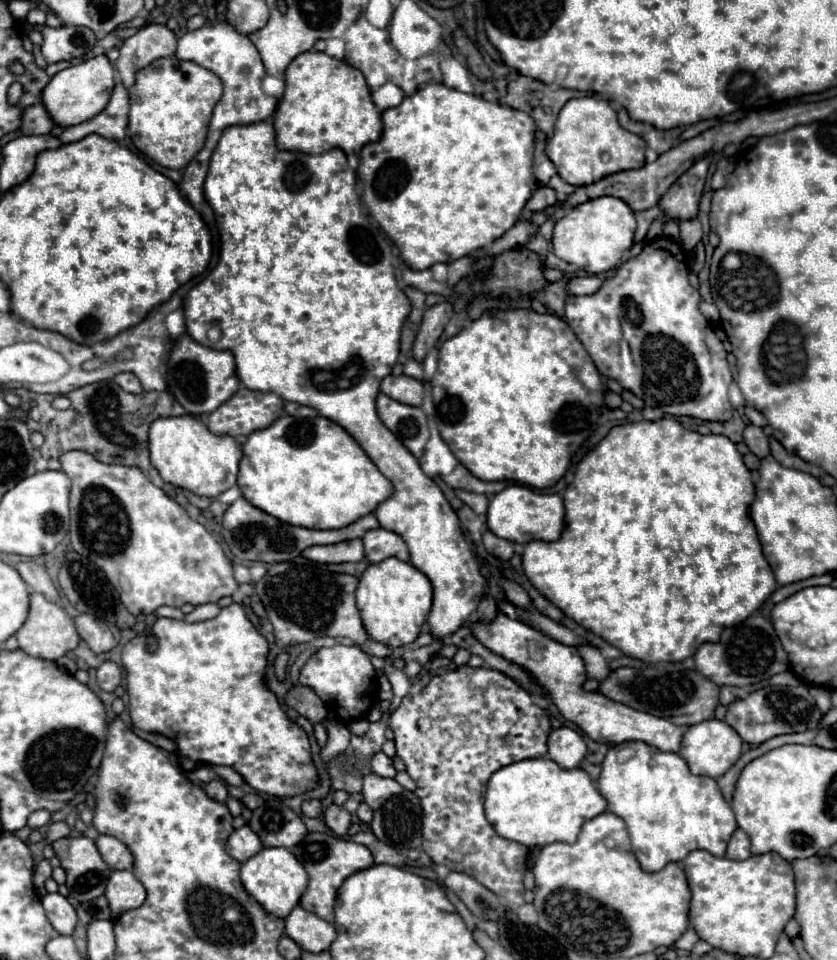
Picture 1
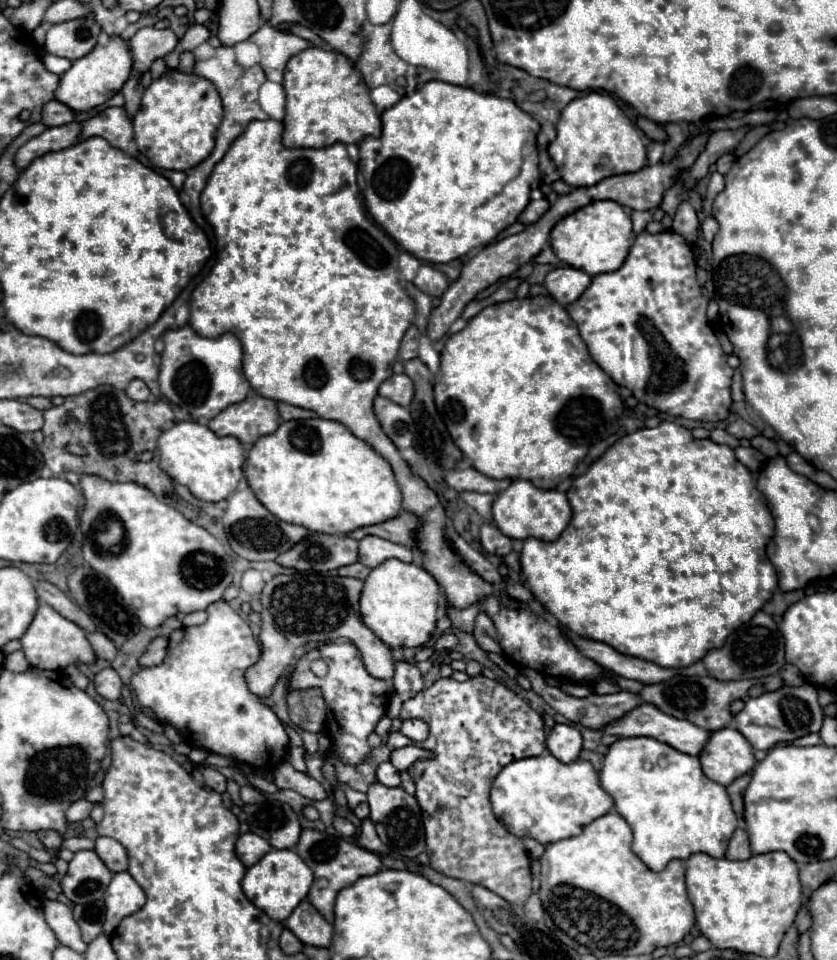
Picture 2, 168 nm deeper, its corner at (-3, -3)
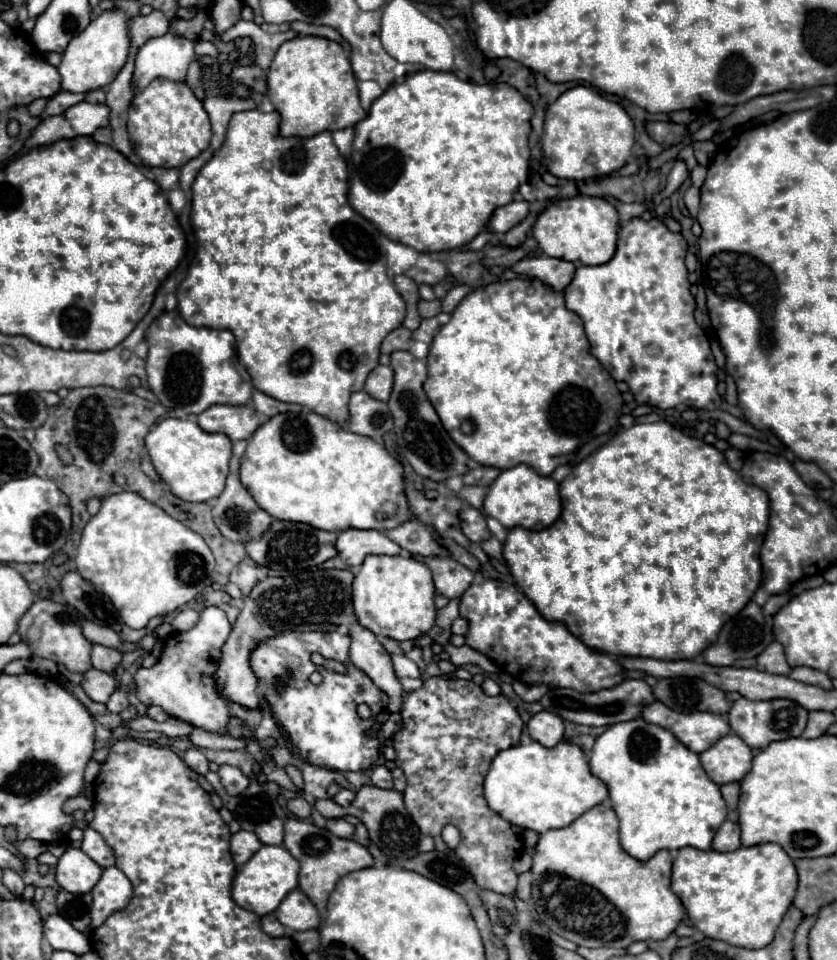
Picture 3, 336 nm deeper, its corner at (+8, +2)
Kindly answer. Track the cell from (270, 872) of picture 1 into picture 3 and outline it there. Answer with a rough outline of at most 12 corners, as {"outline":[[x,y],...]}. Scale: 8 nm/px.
{"outline":[[262,846],[234,876],[232,898],[272,914],[298,886],[284,846]]}

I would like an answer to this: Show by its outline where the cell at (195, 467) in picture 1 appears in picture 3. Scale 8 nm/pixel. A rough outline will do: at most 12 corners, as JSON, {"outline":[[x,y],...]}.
{"outline":[[166,418],[146,448],[174,496],[224,490],[228,436]]}

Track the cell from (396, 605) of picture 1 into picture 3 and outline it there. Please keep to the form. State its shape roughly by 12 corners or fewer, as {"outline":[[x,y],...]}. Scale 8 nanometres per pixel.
{"outline":[[368,556],[354,578],[358,622],[416,640],[436,618],[432,574]]}

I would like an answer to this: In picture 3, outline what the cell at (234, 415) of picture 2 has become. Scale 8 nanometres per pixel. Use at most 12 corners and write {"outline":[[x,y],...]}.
{"outline":[[216,404],[198,414],[204,432],[246,440],[260,426],[252,406]]}

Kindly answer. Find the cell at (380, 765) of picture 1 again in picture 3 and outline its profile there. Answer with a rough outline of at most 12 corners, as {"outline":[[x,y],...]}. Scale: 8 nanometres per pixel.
{"outline":[[374,766],[370,778],[378,788],[392,788],[386,766]]}

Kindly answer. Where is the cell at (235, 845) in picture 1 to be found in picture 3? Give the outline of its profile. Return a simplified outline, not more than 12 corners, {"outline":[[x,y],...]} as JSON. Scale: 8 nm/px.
{"outline":[[240,830],[230,838],[238,866],[262,848],[254,832]]}

